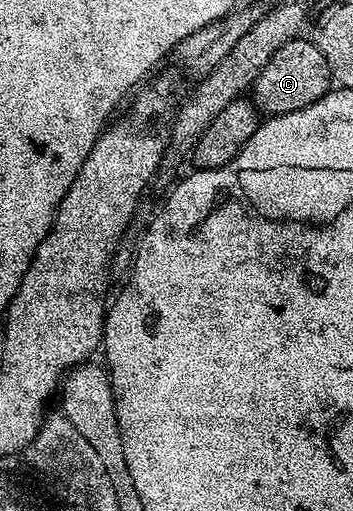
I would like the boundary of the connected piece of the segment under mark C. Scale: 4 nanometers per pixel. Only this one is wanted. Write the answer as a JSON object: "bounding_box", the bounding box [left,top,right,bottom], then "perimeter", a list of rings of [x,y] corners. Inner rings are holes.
{"bounding_box":[250,38,330,117],"perimeter":[[[297,38],[286,42],[270,62],[258,74],[250,89],[250,99],[265,117],[281,116],[294,110],[302,110],[330,91],[330,77],[322,50],[311,39]]]}

